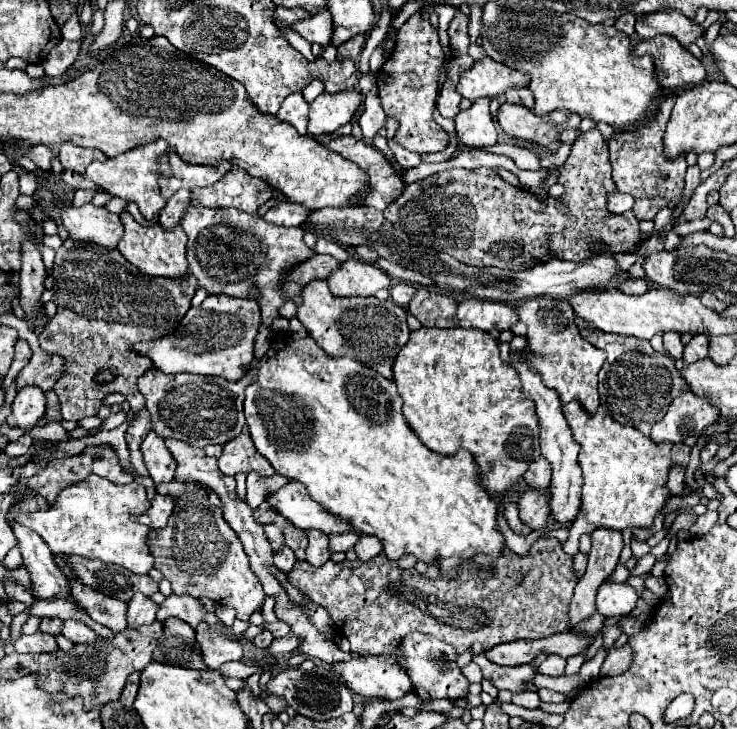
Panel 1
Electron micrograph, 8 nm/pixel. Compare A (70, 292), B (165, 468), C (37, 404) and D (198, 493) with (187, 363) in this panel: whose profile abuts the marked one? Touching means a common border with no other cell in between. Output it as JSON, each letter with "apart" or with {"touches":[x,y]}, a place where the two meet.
{"A":{"touches":[156,339]},"B":"apart","C":"apart","D":"apart"}

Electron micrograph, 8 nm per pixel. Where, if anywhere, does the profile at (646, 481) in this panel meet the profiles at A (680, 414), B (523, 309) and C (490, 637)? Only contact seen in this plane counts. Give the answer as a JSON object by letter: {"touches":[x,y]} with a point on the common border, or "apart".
{"A":{"touches":[659,442]},"B":{"touches":[582,405]},"C":{"touches":[566,552]}}

